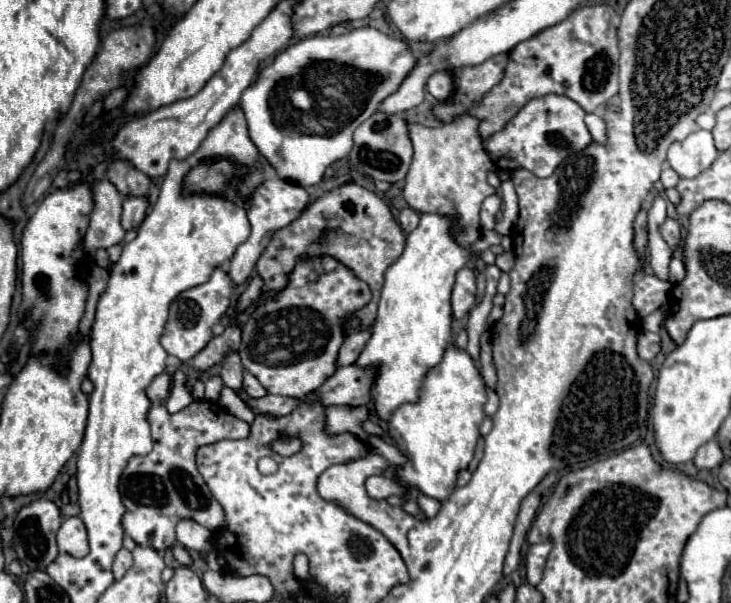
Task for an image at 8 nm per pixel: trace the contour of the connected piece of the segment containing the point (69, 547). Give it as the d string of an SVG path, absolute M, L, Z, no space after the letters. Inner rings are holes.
M69 517L63 521L61 529L57 531L57 545L59 553L67 553L73 557L85 557L89 553L87 531L79 517Z

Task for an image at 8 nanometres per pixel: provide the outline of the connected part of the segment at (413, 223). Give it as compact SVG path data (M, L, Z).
M407 207L407 209L399 211L399 225L403 227L405 233L411 233L417 227L417 223L419 223L419 215L413 209Z

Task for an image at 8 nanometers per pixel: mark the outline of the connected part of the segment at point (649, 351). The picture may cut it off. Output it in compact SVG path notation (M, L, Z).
M643 331L639 335L639 341L637 341L637 355L645 361L651 361L657 351L659 351L659 335L657 333L649 333L649 331Z

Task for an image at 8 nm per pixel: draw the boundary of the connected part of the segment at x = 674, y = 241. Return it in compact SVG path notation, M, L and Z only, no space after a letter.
M667 219L667 221L661 225L661 235L663 235L663 239L667 241L667 245L671 247L671 251L677 251L677 249L679 249L681 229L679 229L679 223L677 223L675 219Z

